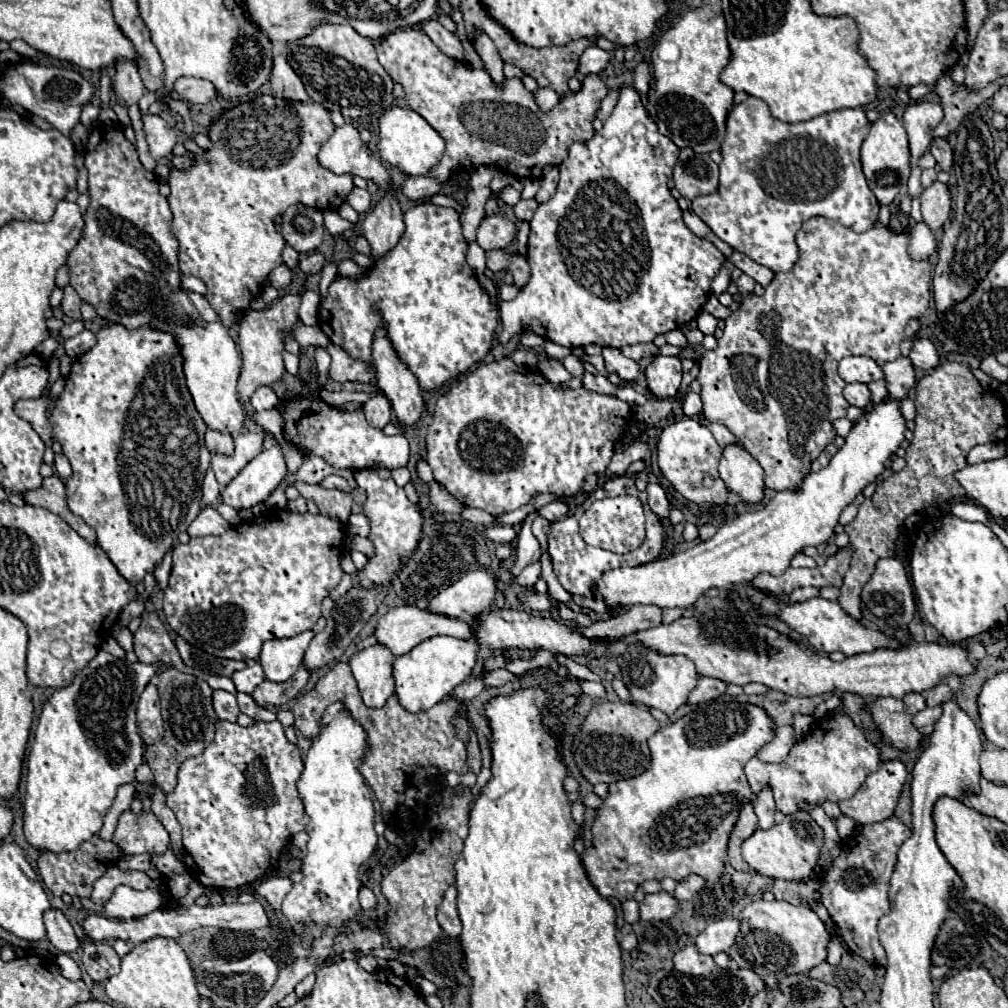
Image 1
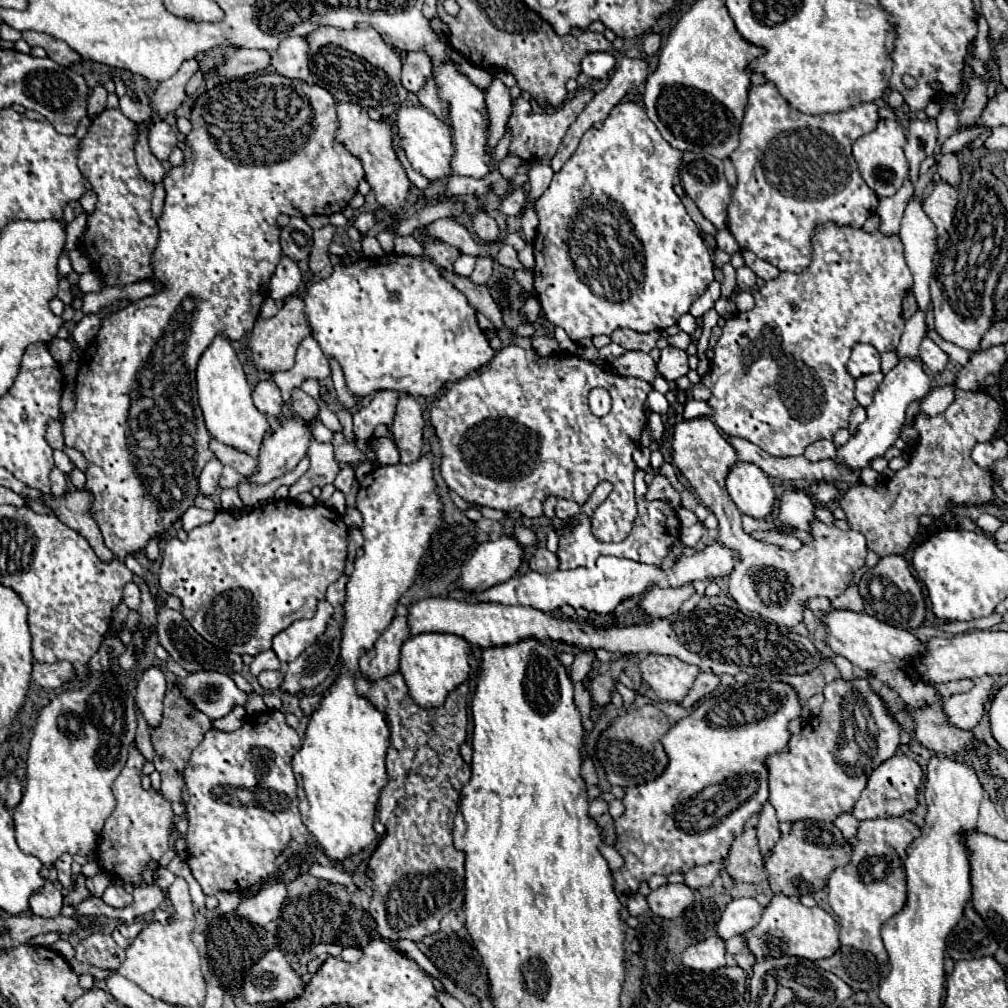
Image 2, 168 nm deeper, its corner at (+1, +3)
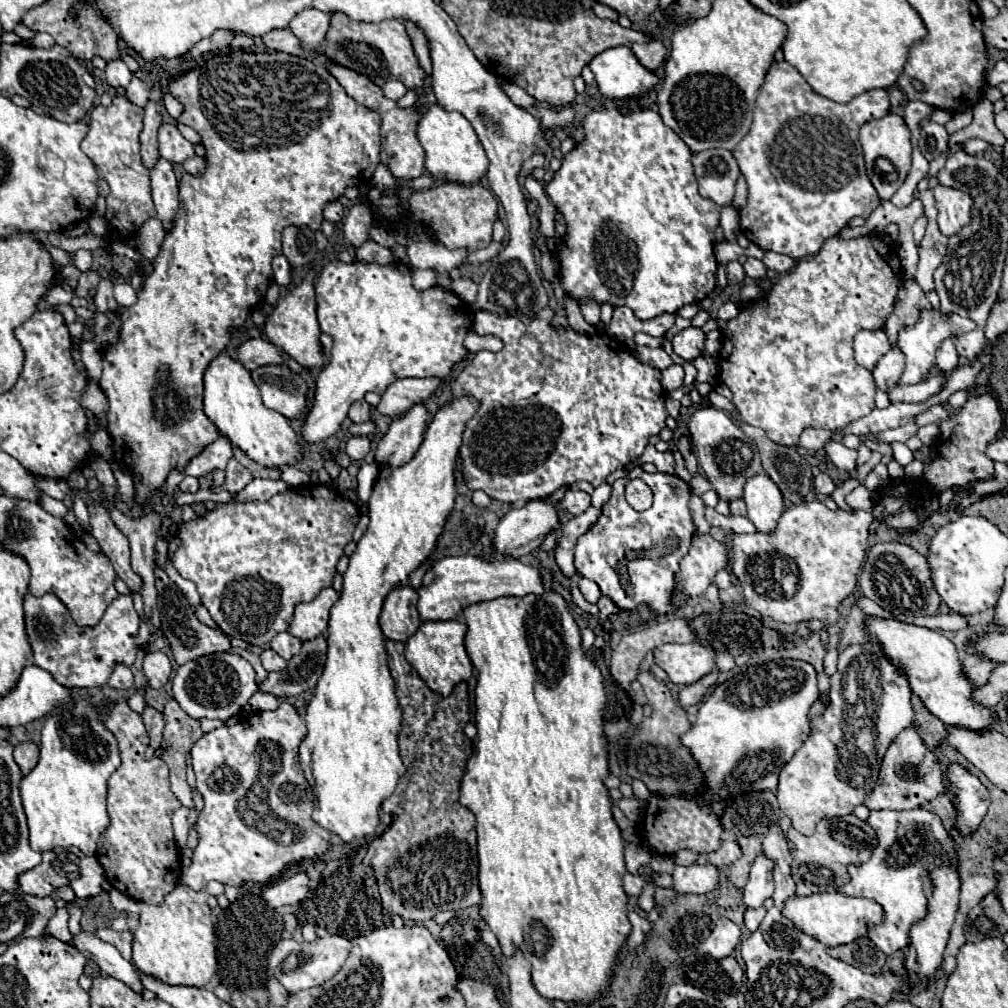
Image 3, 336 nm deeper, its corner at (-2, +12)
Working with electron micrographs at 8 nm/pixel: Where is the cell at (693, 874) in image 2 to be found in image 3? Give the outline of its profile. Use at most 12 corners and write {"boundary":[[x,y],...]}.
{"boundary":[[727,840],[717,852],[705,854],[705,864],[721,868],[739,858],[737,842]]}

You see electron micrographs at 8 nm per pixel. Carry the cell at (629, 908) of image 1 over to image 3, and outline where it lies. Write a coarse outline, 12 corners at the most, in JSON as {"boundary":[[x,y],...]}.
{"boundary":[[647,884],[641,892],[637,904],[641,910],[651,912],[655,886]]}

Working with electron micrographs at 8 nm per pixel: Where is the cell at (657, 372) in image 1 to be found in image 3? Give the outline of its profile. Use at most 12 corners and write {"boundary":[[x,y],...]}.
{"boundary":[[691,326],[673,336],[673,350],[683,360],[703,354],[705,334]]}

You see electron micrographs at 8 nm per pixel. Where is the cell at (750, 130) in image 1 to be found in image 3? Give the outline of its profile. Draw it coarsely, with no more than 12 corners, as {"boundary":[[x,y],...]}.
{"boundary":[[773,62],[733,150],[741,232],[799,262],[881,200],[847,104]]}

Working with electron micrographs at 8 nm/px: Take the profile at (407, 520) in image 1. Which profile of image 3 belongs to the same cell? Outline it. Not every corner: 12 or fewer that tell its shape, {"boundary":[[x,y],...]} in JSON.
{"boundary":[[471,398],[379,466],[307,704],[313,820],[373,836],[405,766],[379,614],[455,504]]}

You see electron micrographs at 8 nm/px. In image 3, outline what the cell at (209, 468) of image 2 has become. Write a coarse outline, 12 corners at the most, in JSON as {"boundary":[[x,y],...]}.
{"boundary":[[219,436],[197,458],[185,474],[201,478],[225,468],[233,458],[231,442]]}

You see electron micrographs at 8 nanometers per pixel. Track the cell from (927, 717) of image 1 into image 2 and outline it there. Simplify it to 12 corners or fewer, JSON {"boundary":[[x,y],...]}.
{"boundary":[[994,677],[946,699],[944,713],[956,727],[974,729],[992,695]]}

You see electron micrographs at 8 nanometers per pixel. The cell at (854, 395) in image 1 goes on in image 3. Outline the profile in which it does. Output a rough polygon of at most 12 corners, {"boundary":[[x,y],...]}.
{"boundary":[[891,348],[871,370],[875,386],[889,390],[905,368],[899,348]]}

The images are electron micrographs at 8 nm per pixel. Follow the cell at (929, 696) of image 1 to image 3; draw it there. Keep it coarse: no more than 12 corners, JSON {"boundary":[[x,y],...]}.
{"boundary":[[977,654],[961,660],[963,674],[971,684],[987,682],[995,664]]}

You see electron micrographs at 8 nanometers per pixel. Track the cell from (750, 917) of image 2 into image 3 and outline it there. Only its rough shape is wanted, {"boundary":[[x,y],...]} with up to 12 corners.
{"boundary":[[763,854],[751,866],[743,890],[745,910],[773,896],[773,862]]}

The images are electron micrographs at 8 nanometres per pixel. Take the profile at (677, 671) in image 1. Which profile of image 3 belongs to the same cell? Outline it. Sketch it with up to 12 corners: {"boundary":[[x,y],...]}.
{"boundary":[[697,642],[661,644],[655,664],[687,686],[715,668],[715,656]]}

